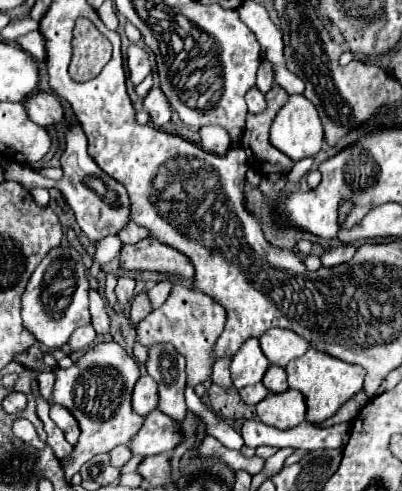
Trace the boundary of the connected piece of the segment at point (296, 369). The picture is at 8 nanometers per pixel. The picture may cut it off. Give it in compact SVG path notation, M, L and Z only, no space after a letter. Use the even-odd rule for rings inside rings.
M309 349L303 357L293 359L287 367L287 377L289 377L289 387L297 389L303 393L305 403L307 403L307 413L305 421L317 425L333 417L349 399L353 399L361 389L363 389L363 379L365 379L365 369L359 365L345 363L341 359L335 359L327 353Z

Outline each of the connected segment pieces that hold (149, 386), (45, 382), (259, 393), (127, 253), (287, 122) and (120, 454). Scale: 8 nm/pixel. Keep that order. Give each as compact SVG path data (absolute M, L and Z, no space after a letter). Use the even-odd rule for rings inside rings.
M143 375L133 387L133 411L145 417L155 407L157 407L157 383L149 375Z
M43 371L43 373L39 373L37 381L41 385L41 395L45 397L45 401L49 401L51 399L51 389L53 389L53 383L55 383L55 375L51 371Z
M257 383L257 385L251 385L251 387L241 389L239 395L241 395L241 399L243 399L247 405L257 405L259 401L263 401L263 399L269 395L269 391L267 391L267 387L265 387L263 383Z
M151 237L133 245L123 245L119 257L123 271L157 271L173 275L177 281L187 281L195 273L191 261L183 253L173 251Z
M289 95L273 119L271 143L293 161L319 153L323 127L315 105L303 95Z
M121 445L121 447L115 447L113 451L109 451L109 459L113 463L113 467L123 467L131 457L131 451L127 445Z

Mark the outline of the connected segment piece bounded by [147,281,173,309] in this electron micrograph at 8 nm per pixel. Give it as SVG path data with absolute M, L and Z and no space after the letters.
M163 281L163 283L159 283L159 285L155 285L147 295L149 295L149 301L151 301L151 307L153 309L157 309L157 307L161 307L163 303L165 303L165 299L169 297L169 291L171 291L171 287L173 287L173 281Z

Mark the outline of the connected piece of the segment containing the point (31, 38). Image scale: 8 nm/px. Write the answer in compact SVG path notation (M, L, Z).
M31 31L31 33L23 35L23 37L19 37L17 43L25 51L29 51L29 55L33 55L37 61L45 61L45 39L43 39L43 35L39 31Z

